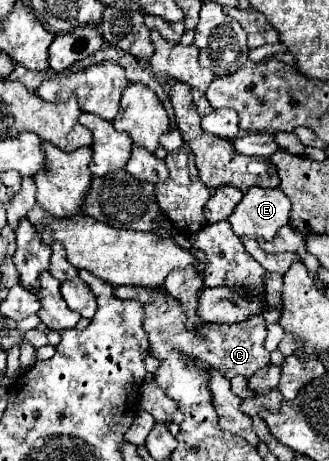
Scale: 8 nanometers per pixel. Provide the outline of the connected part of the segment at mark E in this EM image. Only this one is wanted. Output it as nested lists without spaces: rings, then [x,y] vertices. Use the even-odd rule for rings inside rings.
[[[250,188],[236,212],[228,218],[232,230],[240,238],[272,240],[286,226],[290,216],[290,200],[278,188]]]

